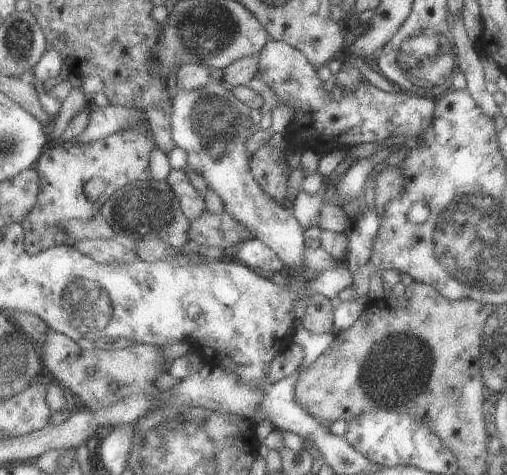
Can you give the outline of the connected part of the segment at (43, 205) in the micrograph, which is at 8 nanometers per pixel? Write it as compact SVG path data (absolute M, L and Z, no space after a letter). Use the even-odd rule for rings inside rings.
M146 121L133 125L131 129L119 129L103 139L93 143L69 145L68 142L51 143L40 153L34 170L42 180L39 193L35 195L35 205L20 221L23 233L23 249L27 255L35 255L43 249L61 246L68 237L62 226L69 219L87 221L95 217L98 209L107 201L107 198L120 187L138 181L140 184L149 182L147 165L149 165L149 151L153 147L153 135ZM89 179L101 179L103 191L93 201L83 195L83 187Z

